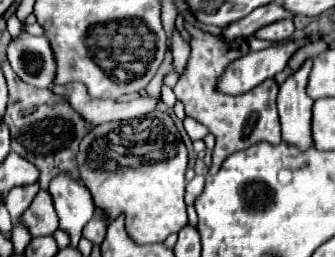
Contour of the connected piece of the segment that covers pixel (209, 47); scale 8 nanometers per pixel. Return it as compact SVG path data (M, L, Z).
M185 24L185 28L191 34L191 54L189 54L187 66L185 66L177 86L173 88L173 92L175 92L177 100L183 102L185 114L189 118L195 118L203 126L207 126L207 130L215 136L217 142L215 142L215 148L213 148L209 174L217 174L217 170L221 168L223 160L229 154L245 150L245 148L249 148L249 146L253 146L261 140L265 140L269 144L281 142L279 116L277 116L277 106L275 106L279 86L277 86L275 80L265 80L257 88L253 88L253 92L247 92L245 96L235 96L235 98L221 96L219 92L215 92L217 76L223 73L231 60L236 60L244 54L248 54L250 52L249 45L245 40L235 40L233 44L223 44L219 40L219 36L205 34L199 28L193 28L191 24Z

